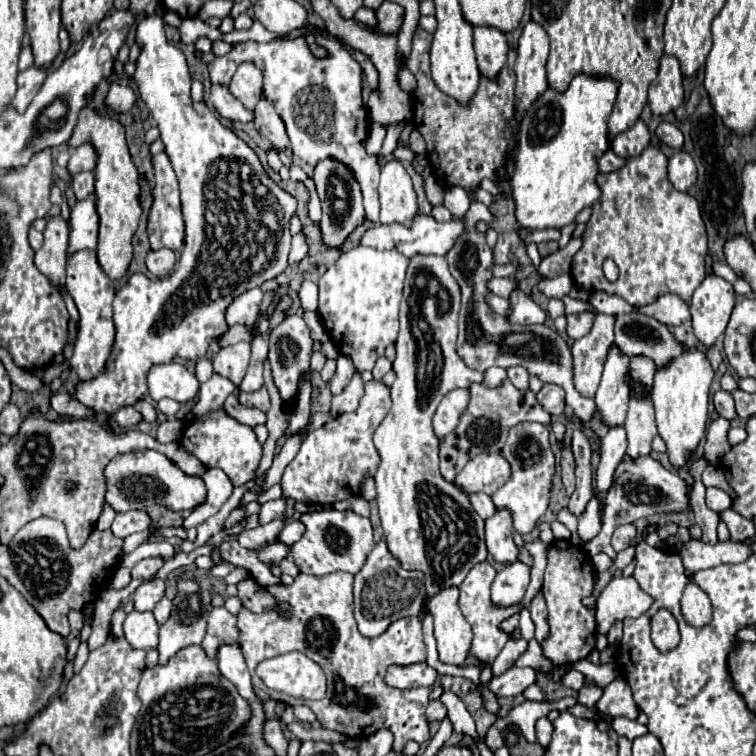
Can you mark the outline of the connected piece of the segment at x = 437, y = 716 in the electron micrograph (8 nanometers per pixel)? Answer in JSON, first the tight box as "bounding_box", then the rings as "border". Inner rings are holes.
{"bounding_box":[427,700,447,722],"border":[[[431,700],[427,706],[427,720],[429,722],[441,722],[447,716],[447,708],[441,700]]]}

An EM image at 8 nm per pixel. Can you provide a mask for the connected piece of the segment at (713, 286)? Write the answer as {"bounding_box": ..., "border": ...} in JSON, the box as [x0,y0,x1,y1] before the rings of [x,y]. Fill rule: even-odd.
{"bounding_box":[691,276,735,346],"border":[[[707,276],[693,292],[691,318],[693,334],[703,346],[713,346],[725,332],[731,310],[735,306],[735,292],[729,282],[719,276]]]}

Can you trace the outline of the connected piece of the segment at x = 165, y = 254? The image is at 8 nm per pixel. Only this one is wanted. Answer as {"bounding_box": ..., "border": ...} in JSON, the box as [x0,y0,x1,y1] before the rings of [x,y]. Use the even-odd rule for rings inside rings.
{"bounding_box":[147,248,175,278],"border":[[[159,248],[159,250],[149,250],[147,252],[147,268],[151,274],[163,278],[167,276],[173,266],[175,266],[175,252],[169,248]]]}

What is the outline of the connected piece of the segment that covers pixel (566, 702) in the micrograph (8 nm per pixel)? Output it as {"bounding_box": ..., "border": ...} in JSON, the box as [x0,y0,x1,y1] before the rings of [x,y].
{"bounding_box":[507,696,577,742],"border":[[[565,696],[565,698],[561,698],[561,700],[557,700],[557,702],[523,702],[523,704],[519,704],[519,706],[515,706],[509,714],[507,714],[507,724],[517,724],[519,728],[521,728],[521,732],[523,732],[523,736],[529,740],[529,742],[535,742],[535,722],[537,722],[537,718],[541,718],[541,716],[545,716],[547,712],[551,712],[551,710],[559,710],[559,712],[563,712],[563,710],[569,710],[571,706],[575,706],[577,704],[577,700],[575,698],[571,698],[571,696]]]}

